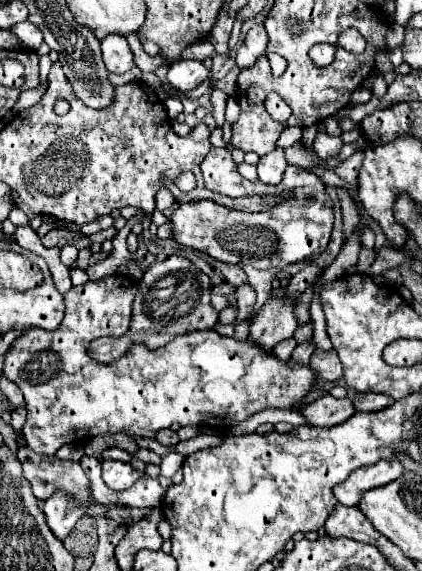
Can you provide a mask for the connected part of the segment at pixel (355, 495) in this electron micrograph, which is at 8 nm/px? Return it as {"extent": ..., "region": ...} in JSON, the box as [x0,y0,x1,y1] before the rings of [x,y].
{"extent":[333,460,403,506],"region":[[[379,460],[377,464],[371,466],[363,466],[359,470],[355,470],[343,484],[335,486],[333,494],[339,498],[341,504],[345,506],[357,506],[357,502],[361,500],[361,494],[365,490],[383,486],[393,482],[395,478],[399,478],[403,474],[403,466],[399,460]]]}

